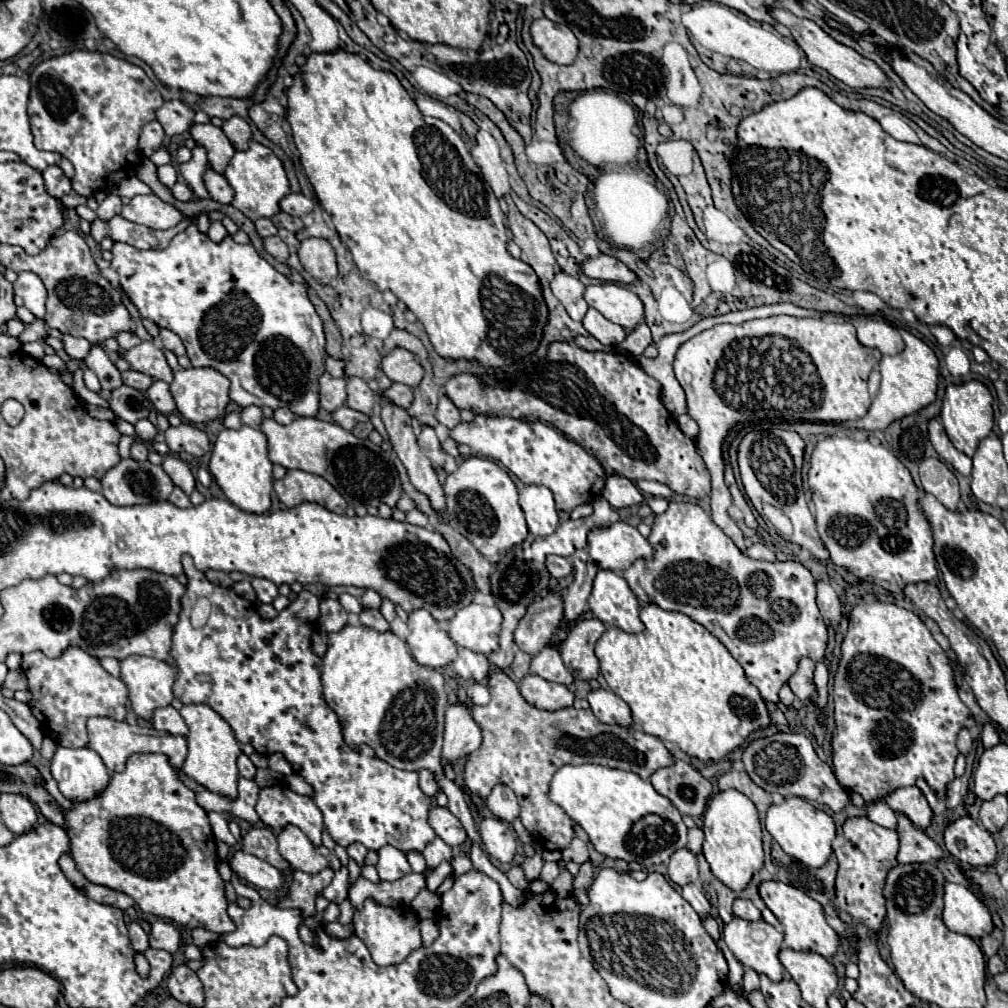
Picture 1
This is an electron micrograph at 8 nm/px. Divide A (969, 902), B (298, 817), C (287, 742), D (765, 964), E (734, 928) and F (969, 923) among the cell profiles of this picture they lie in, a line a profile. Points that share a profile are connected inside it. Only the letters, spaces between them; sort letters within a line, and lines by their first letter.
A F
B
C
D E

